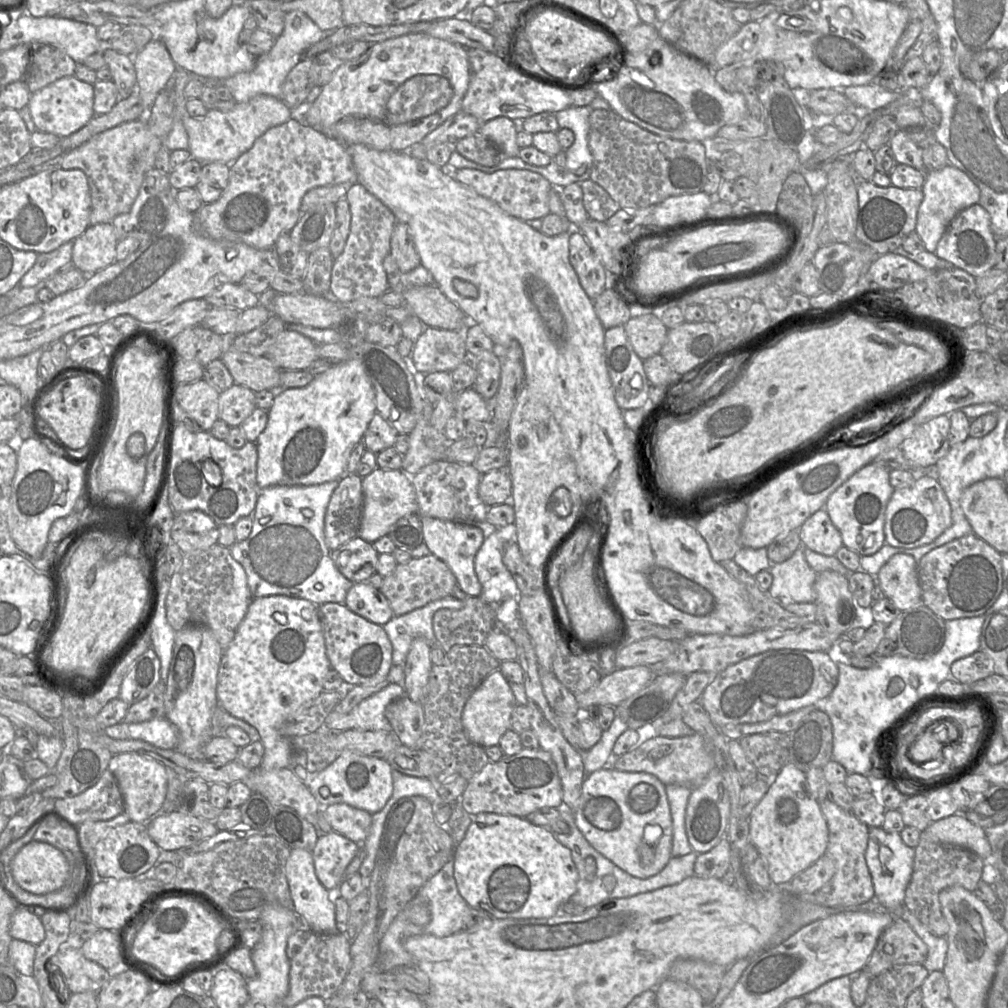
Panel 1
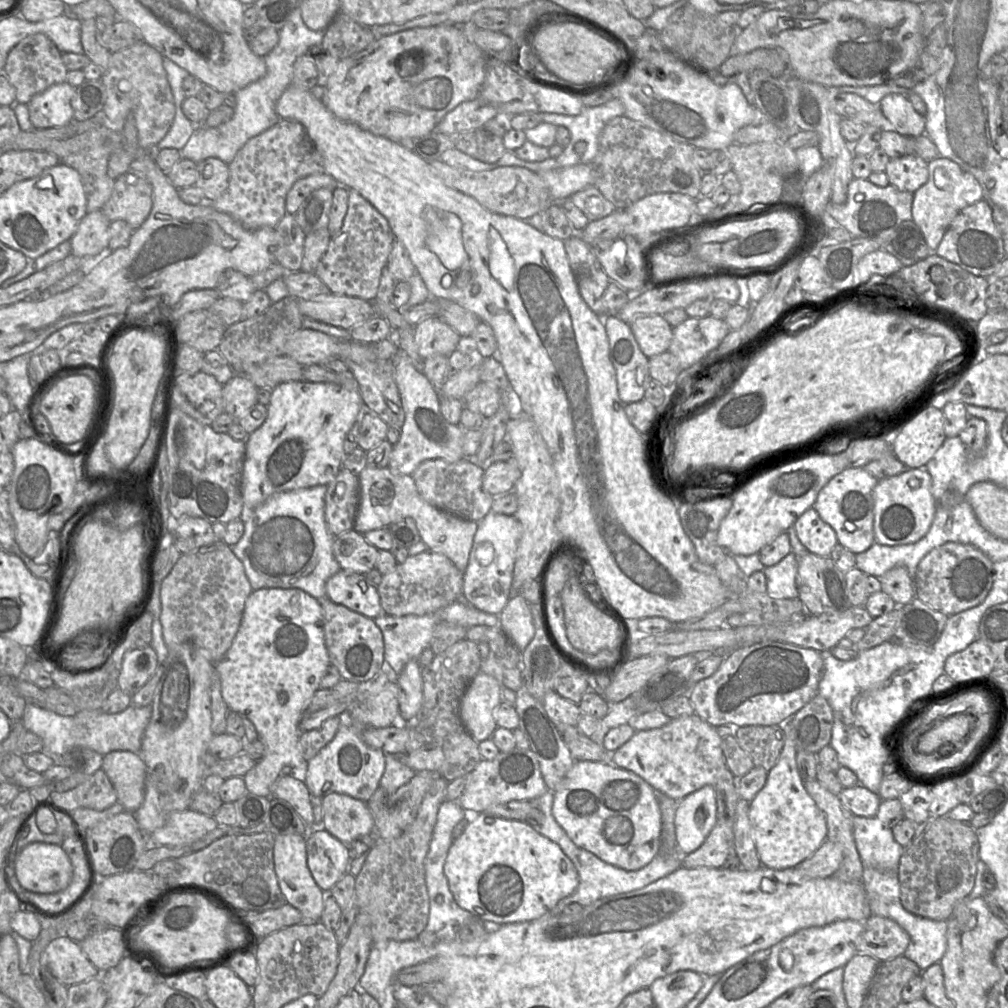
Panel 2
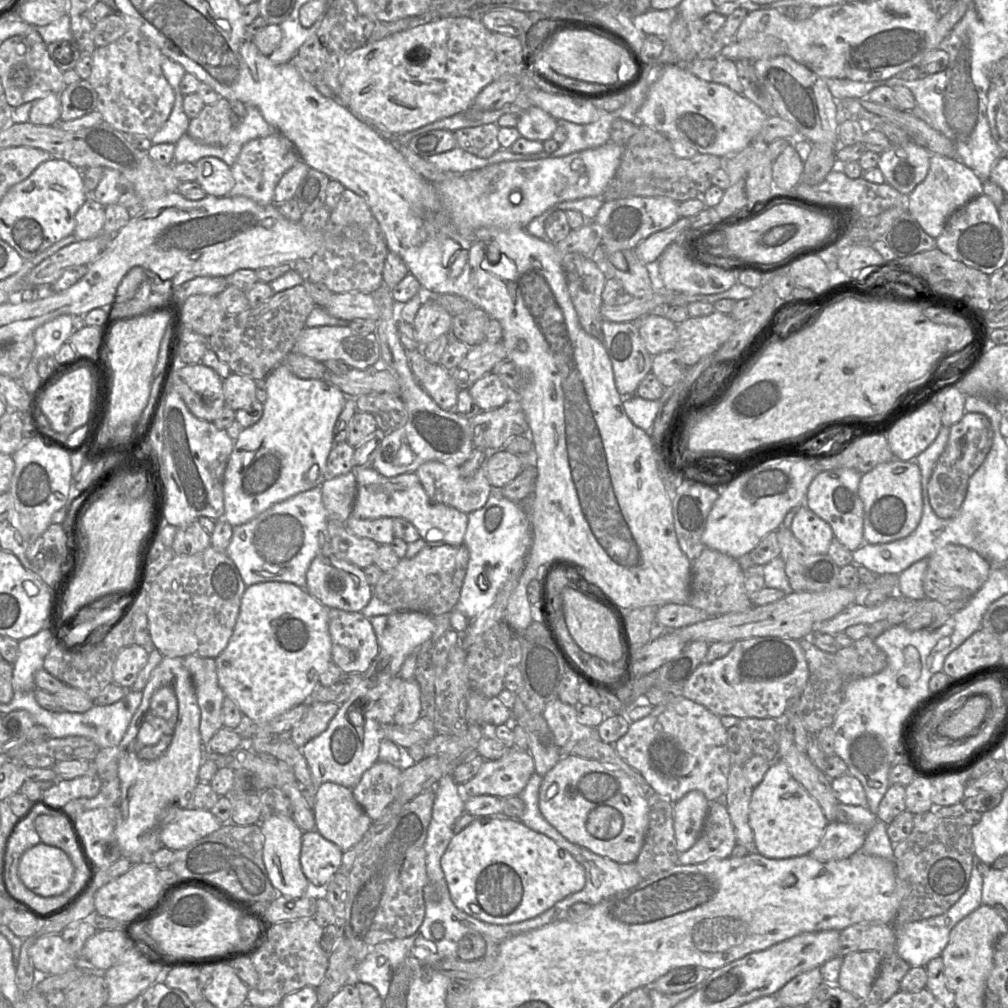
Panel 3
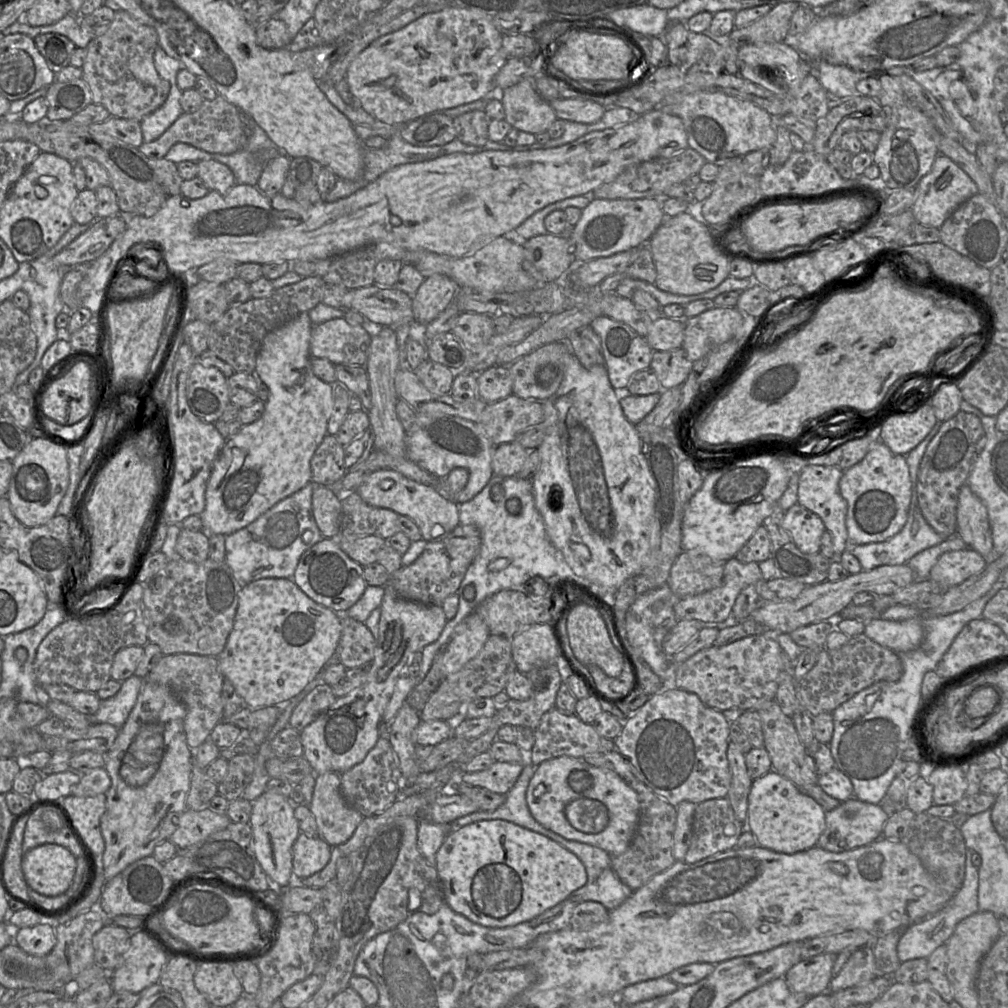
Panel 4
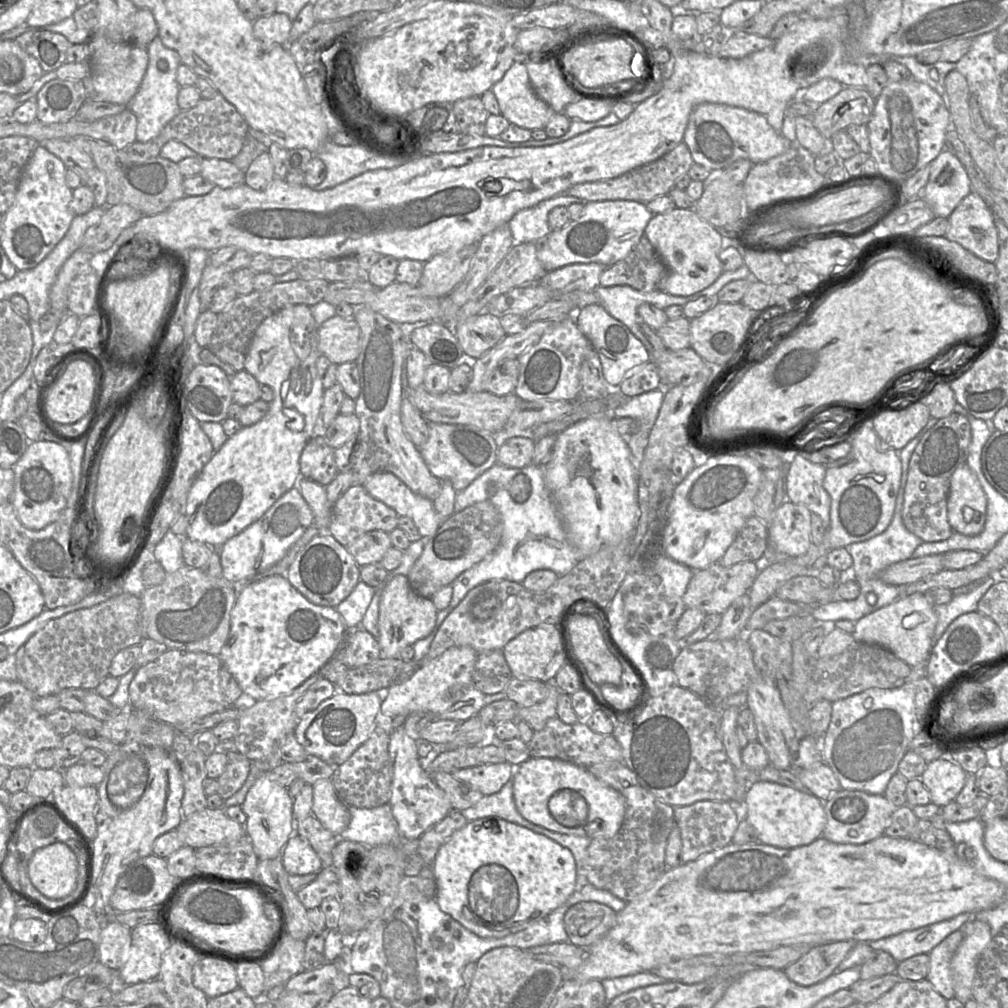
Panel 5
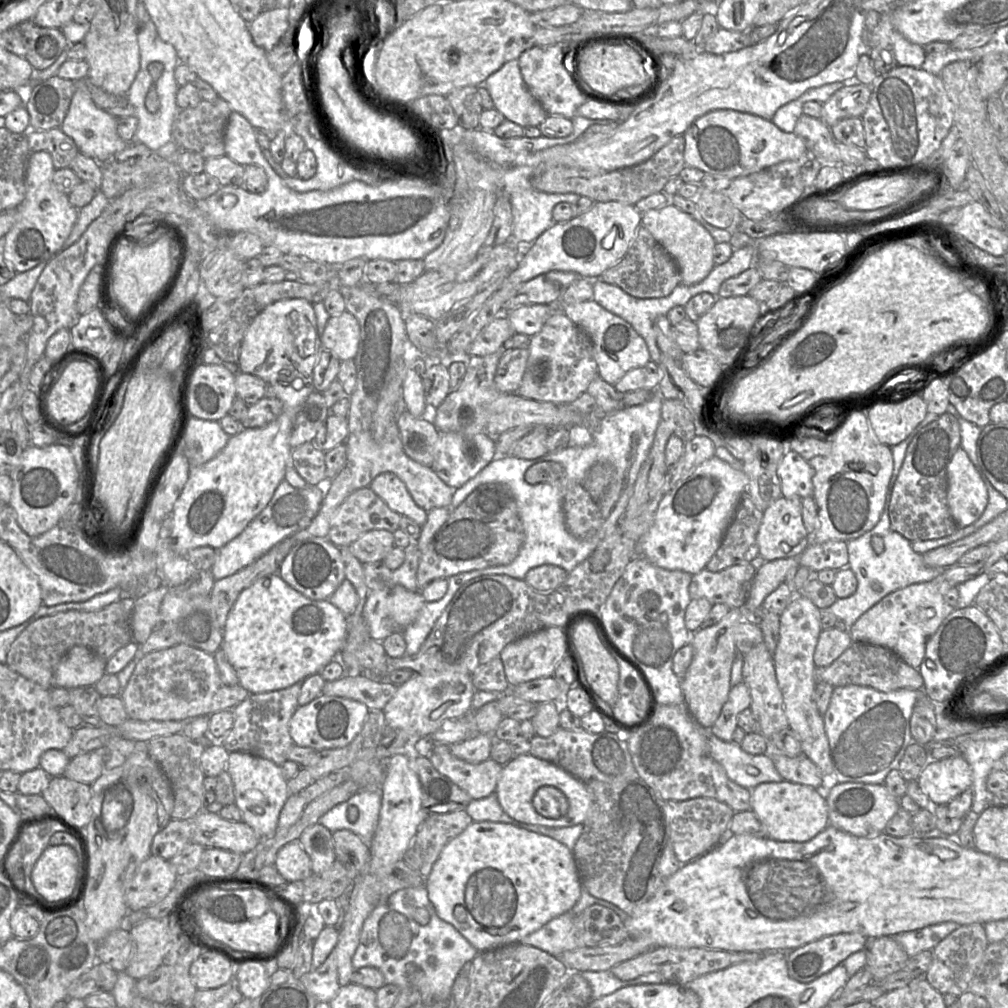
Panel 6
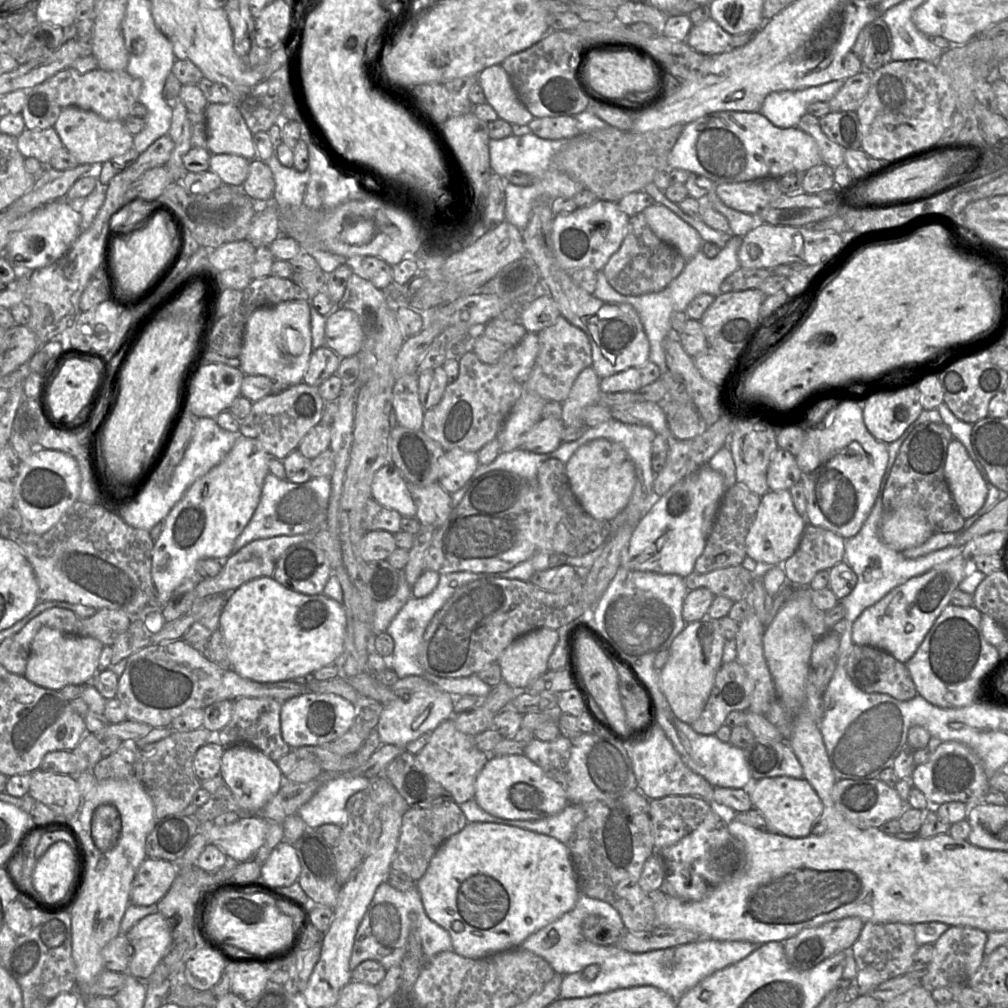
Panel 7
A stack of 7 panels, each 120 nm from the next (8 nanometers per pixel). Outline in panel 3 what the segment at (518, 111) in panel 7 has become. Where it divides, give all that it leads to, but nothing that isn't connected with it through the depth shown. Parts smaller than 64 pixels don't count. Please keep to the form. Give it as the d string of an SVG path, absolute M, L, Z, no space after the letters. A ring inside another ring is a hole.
M529 105L519 116L516 128L529 140L550 139L557 127L557 120L540 107Z

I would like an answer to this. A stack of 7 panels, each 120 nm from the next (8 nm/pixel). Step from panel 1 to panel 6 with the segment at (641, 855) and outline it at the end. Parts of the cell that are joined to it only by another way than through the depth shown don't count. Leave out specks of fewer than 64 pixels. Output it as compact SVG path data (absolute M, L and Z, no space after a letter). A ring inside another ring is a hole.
M529 753L514 757L503 766L495 794L504 812L513 819L553 828L583 824L593 802L593 795L584 782Z

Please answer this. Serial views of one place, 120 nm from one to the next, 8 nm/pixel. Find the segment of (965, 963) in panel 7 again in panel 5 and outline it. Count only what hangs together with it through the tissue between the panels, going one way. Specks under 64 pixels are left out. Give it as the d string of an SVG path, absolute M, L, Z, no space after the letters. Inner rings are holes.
M961 927L948 935L929 953L930 966L926 979L946 1000L955 997L950 963L964 937Z

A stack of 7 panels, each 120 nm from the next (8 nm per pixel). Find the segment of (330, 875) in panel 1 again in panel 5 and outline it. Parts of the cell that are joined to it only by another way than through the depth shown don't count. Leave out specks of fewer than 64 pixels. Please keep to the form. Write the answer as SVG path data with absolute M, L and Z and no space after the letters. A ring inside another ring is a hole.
M298 834L292 835L283 848L282 863L290 875L318 873L323 868L318 854L309 842Z

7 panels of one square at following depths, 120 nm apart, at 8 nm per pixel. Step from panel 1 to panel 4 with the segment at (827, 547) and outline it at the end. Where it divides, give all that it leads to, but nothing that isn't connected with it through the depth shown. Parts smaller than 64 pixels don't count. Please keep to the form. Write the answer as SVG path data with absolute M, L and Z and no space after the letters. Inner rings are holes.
M795 504L784 513L782 526L802 553L819 553L820 539L826 527L816 514Z

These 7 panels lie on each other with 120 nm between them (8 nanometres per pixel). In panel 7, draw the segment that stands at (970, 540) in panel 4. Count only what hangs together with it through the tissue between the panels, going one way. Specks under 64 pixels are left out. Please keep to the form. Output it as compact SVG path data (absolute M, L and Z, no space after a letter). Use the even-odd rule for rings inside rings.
M954 438L948 445L944 475L959 513L964 519L972 517L984 505L988 490L958 439Z

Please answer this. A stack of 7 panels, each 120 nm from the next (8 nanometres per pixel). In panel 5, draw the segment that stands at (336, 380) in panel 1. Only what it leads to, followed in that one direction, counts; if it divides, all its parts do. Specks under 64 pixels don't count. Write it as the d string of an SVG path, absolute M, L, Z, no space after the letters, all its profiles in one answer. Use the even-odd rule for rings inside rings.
M287 306L259 325L249 346L244 370L253 375L260 385L269 386L274 392L274 399L269 403L268 412L259 422L242 427L240 431L228 437L193 483L185 507L188 539L219 549L229 539L260 519L284 493L297 487L301 477L300 456L313 437L325 391L316 369L319 355L318 325L310 306Z

